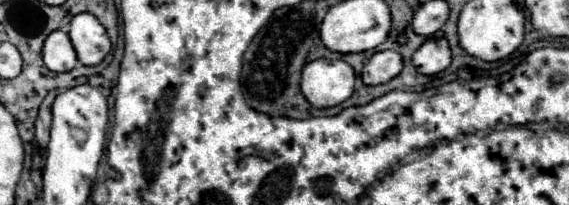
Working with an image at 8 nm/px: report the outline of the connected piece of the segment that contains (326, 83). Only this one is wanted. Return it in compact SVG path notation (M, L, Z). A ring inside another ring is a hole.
M316 59L302 71L300 89L314 107L334 107L346 101L356 83L354 69L342 59Z

